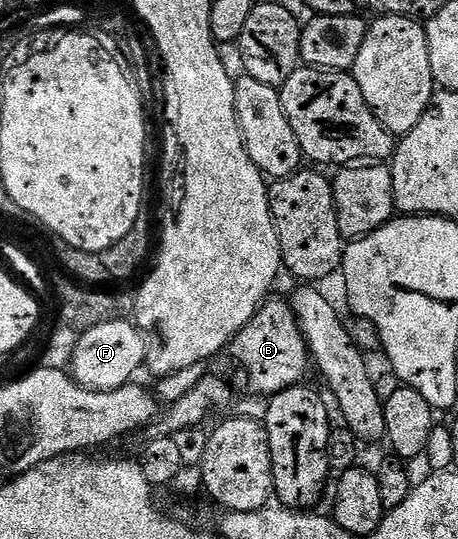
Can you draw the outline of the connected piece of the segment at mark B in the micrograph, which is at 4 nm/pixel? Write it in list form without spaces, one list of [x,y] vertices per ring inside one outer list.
[[[271,296],[262,303],[256,316],[252,316],[252,320],[234,338],[233,350],[235,360],[246,373],[246,386],[254,394],[273,396],[281,390],[290,390],[305,383],[306,373],[312,370],[310,349],[306,347],[306,338],[294,315],[294,307],[287,299],[285,302],[277,296]]]

